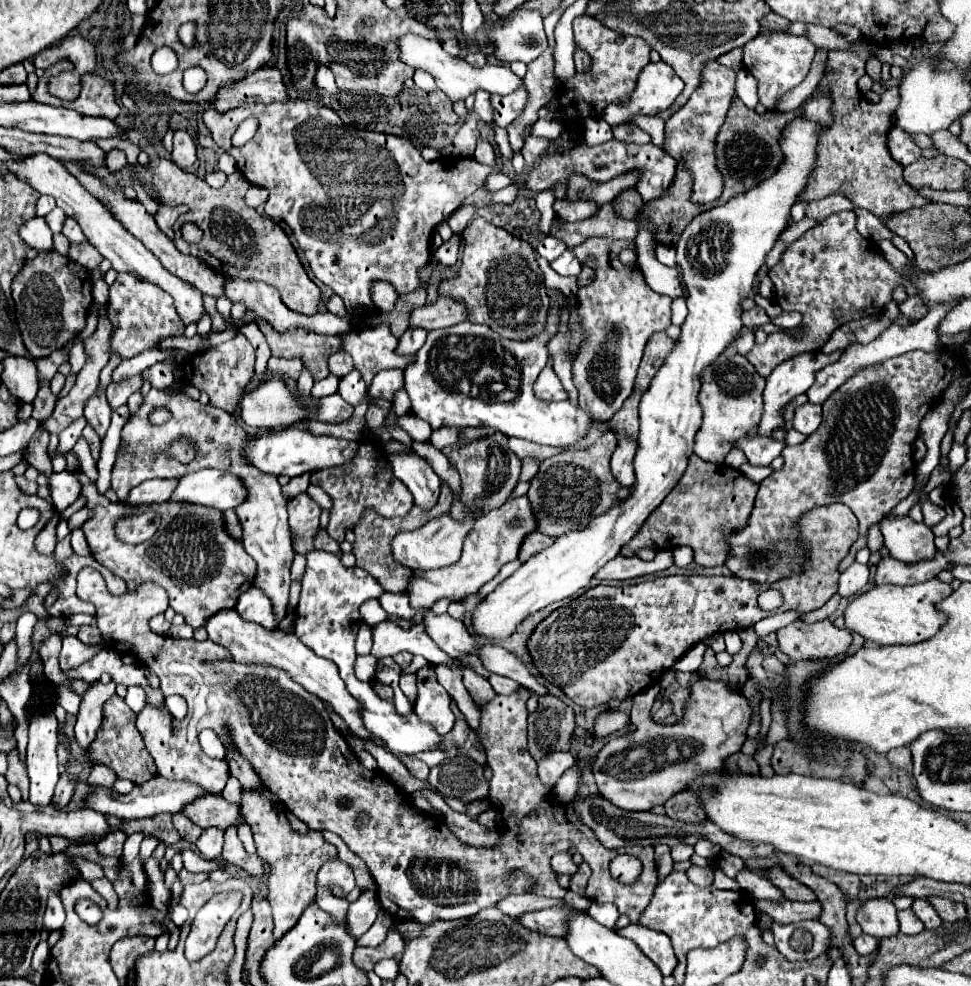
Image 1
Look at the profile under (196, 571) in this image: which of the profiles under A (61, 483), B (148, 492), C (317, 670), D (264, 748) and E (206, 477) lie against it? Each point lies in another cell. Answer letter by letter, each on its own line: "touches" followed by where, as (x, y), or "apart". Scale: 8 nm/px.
A: touches (80, 483)
B: touches (163, 501)
C: touches (215, 614)
D: touches (155, 584)
E: touches (197, 505)

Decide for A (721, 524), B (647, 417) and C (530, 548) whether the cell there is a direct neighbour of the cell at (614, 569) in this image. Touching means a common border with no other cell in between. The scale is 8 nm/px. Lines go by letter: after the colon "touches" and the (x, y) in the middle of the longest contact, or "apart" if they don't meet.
A: touches (663, 549)
B: touches (606, 562)
C: apart

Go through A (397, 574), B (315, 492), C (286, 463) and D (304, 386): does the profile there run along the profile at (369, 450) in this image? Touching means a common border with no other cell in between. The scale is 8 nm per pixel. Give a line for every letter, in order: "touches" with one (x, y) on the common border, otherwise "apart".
A: touches (381, 514)
B: touches (325, 492)
C: touches (340, 465)
D: apart

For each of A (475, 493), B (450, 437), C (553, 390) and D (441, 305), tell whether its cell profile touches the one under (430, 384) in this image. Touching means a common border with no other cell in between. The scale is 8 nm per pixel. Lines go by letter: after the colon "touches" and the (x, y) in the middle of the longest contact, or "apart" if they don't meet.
A: touches (503, 433)
B: touches (448, 426)
C: touches (542, 398)
D: touches (447, 326)

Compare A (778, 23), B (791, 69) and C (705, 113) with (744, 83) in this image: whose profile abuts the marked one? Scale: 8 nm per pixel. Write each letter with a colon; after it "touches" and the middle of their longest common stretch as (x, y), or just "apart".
A: apart
B: touches (755, 80)
C: touches (734, 84)

